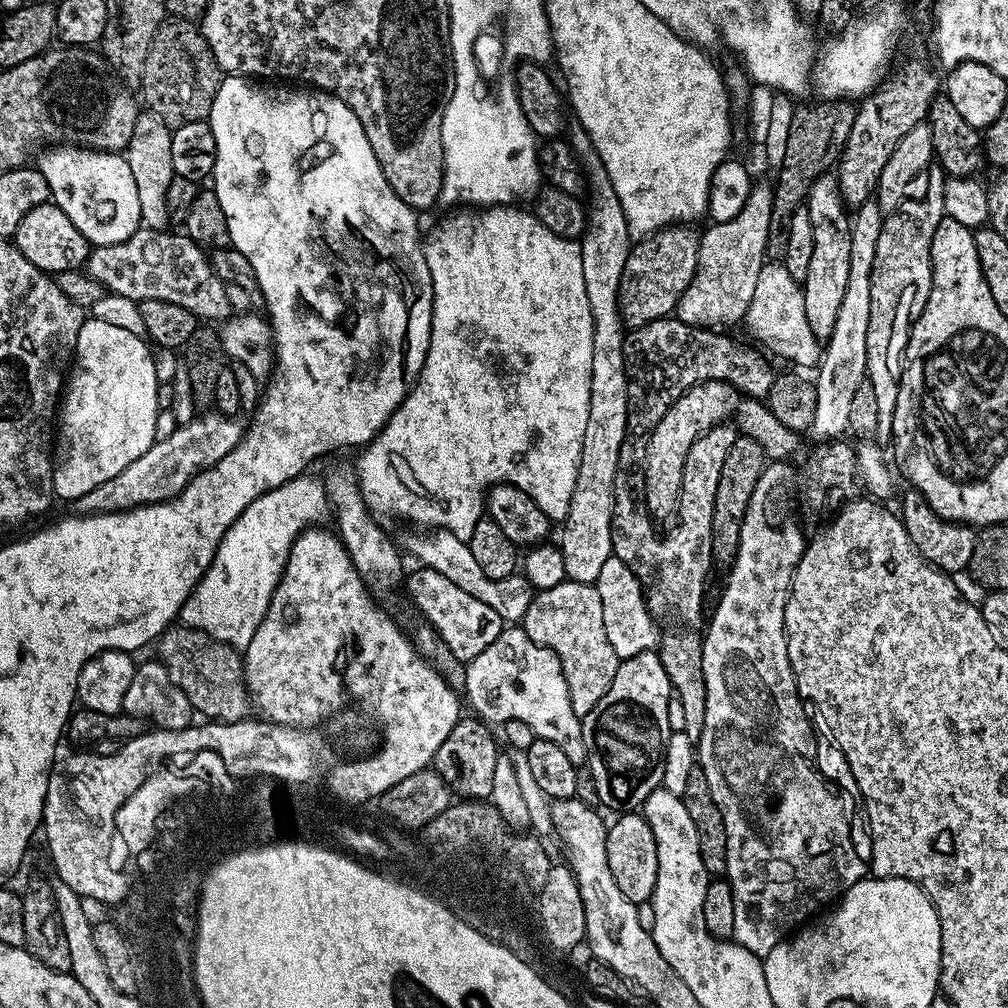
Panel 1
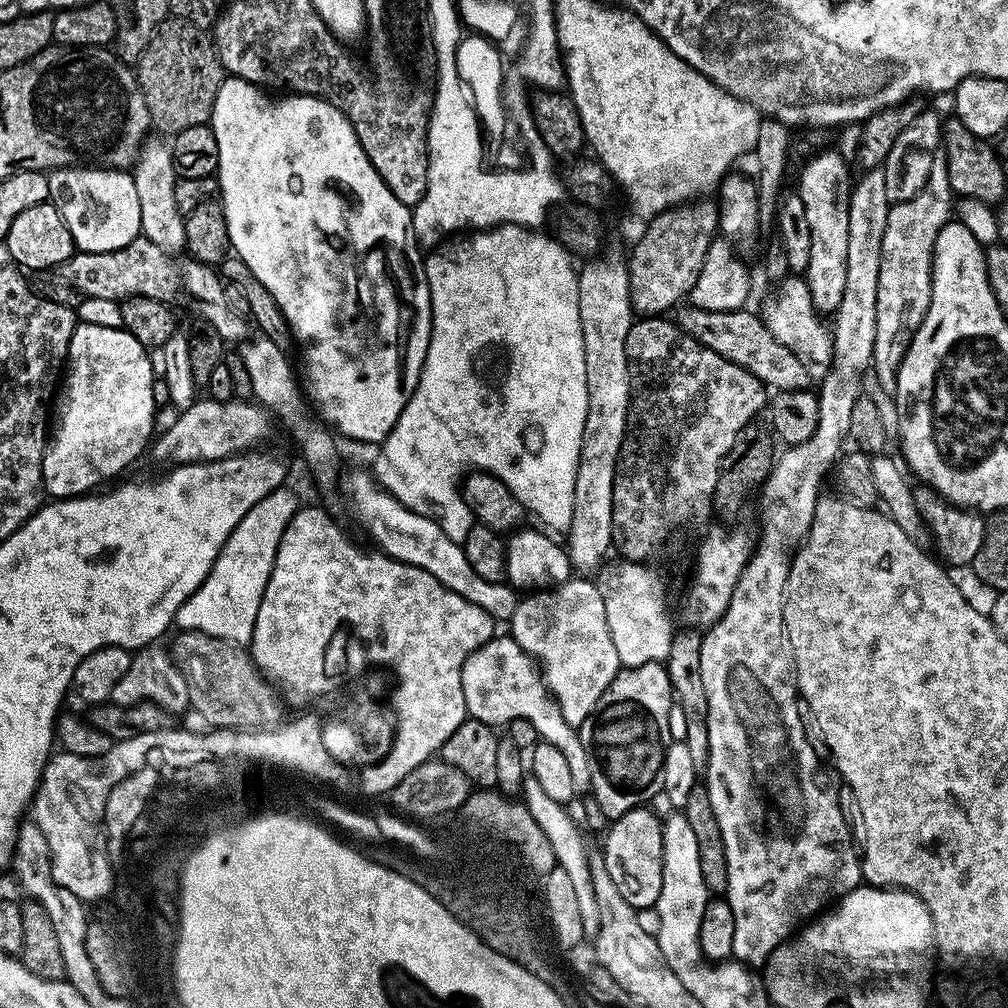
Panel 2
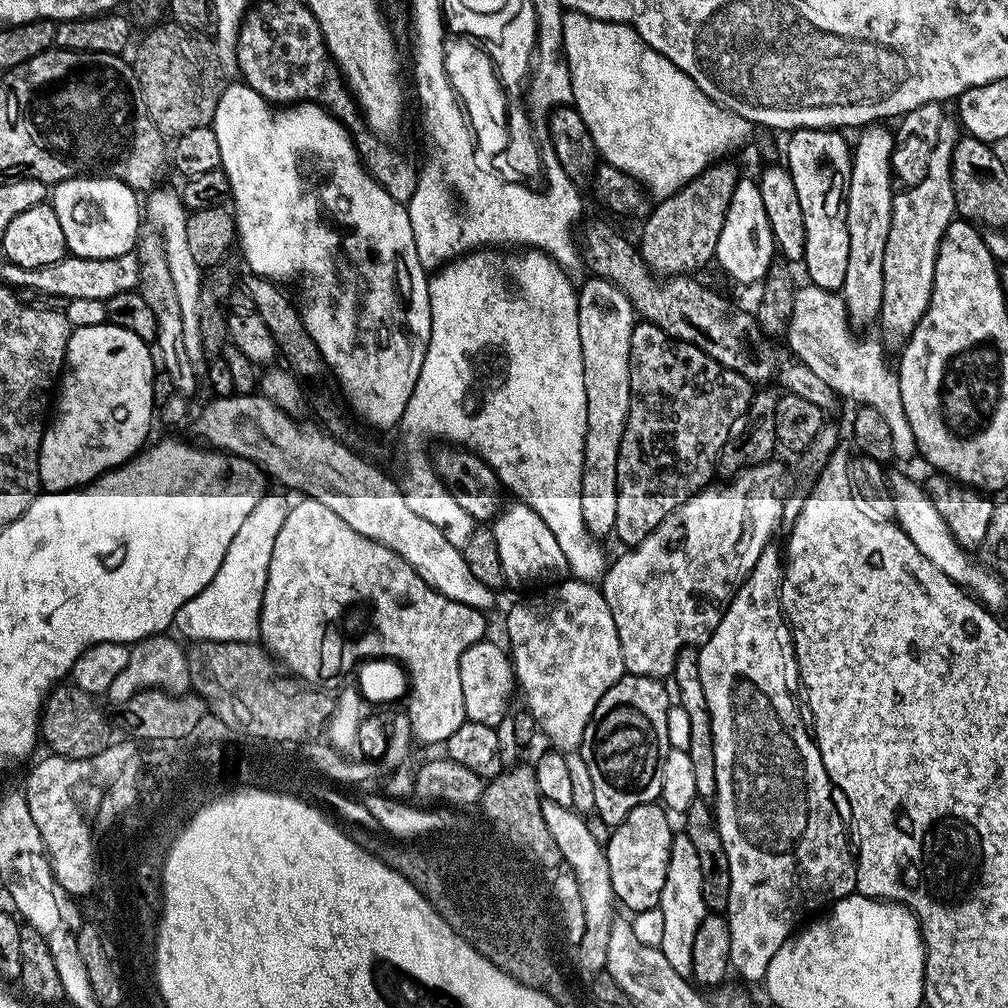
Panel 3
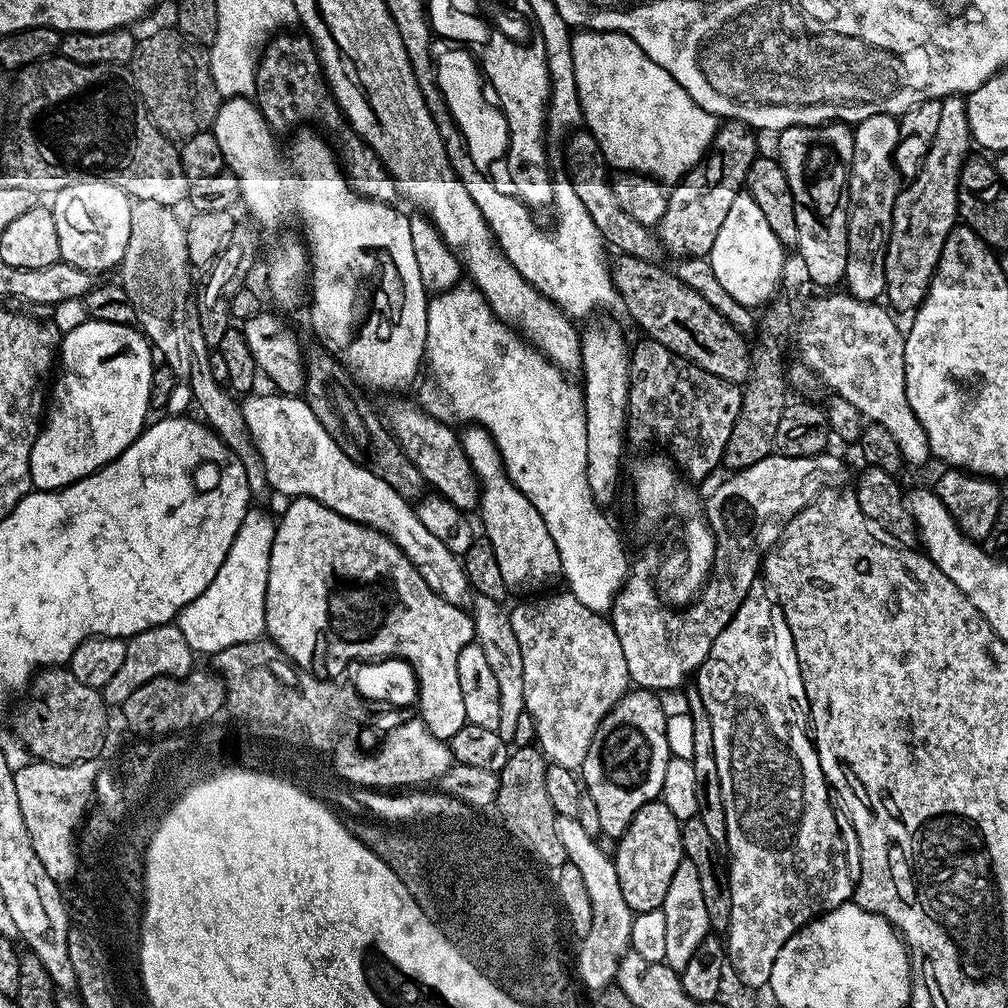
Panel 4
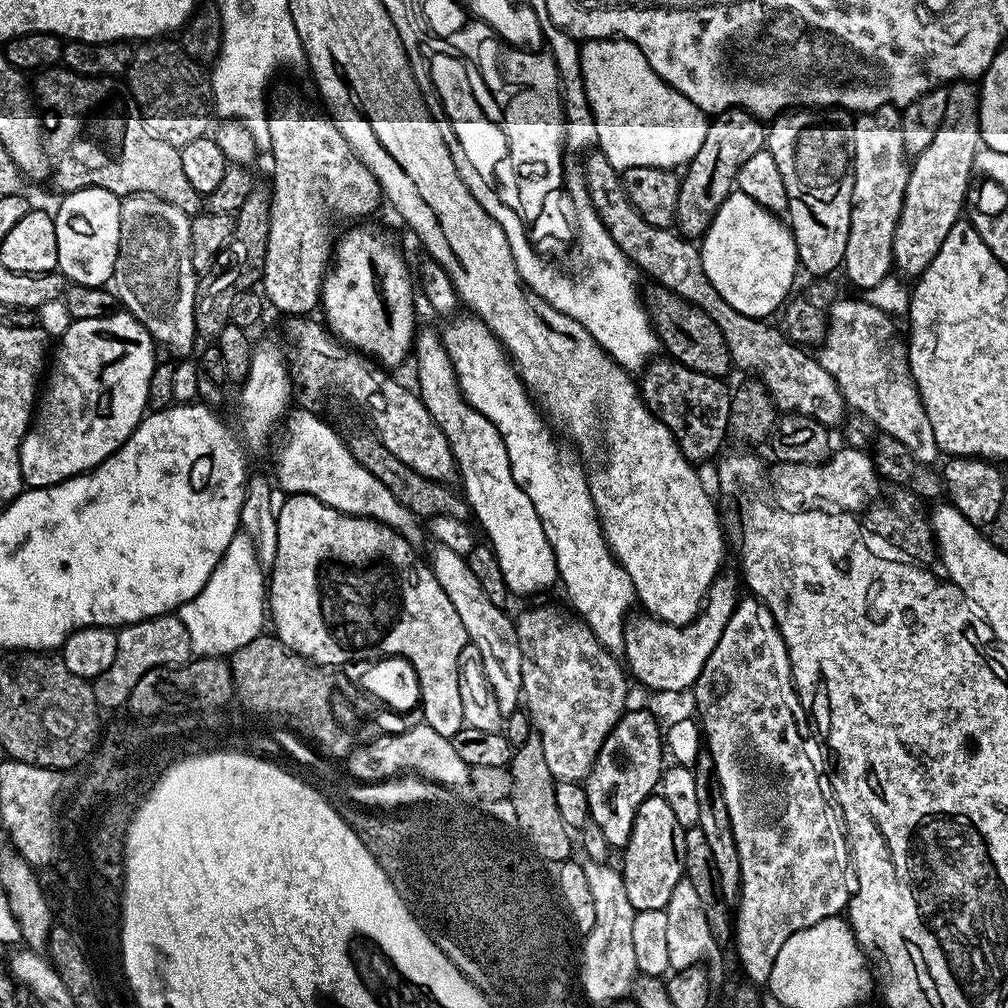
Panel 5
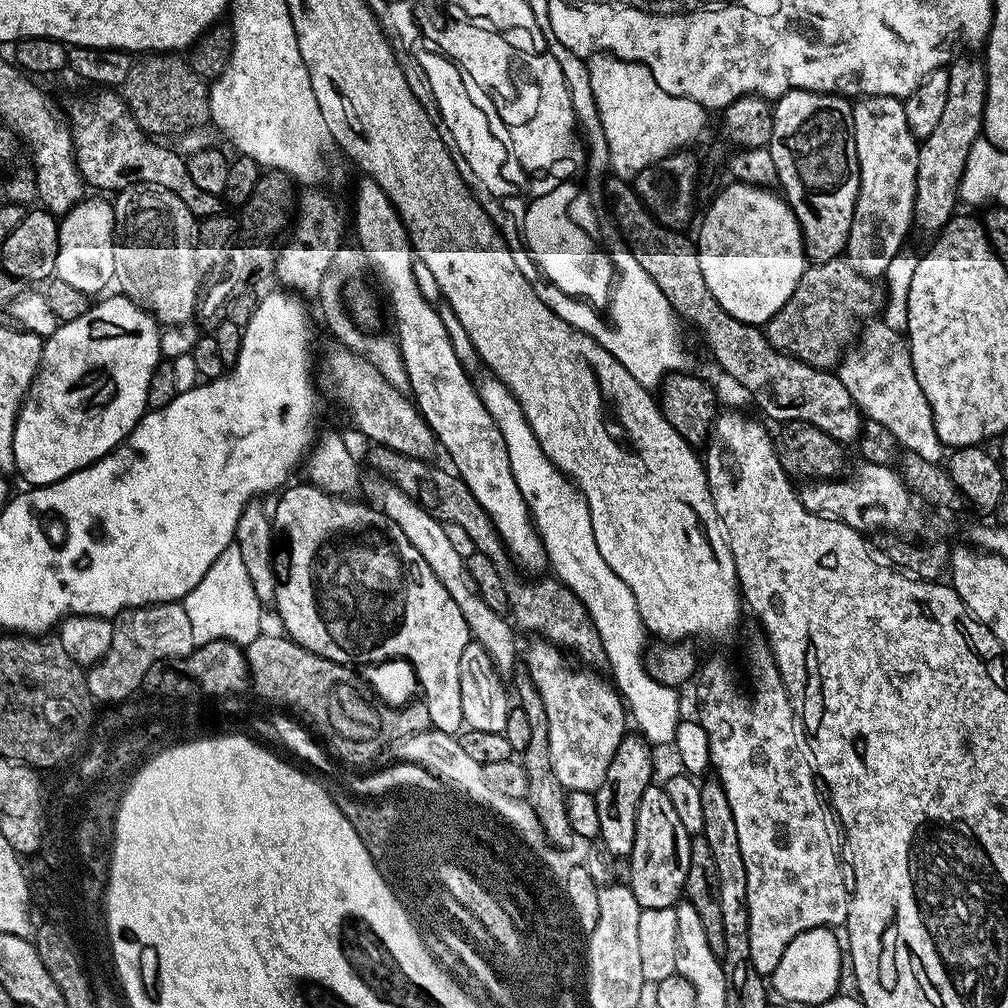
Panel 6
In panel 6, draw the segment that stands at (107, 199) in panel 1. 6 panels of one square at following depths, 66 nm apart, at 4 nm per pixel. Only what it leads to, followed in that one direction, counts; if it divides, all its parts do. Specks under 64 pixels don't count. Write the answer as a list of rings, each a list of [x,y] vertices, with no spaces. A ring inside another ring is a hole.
[[[85,198],[69,212],[59,217],[60,249],[54,273],[55,279],[89,294],[103,293],[104,287],[113,283],[115,210],[107,199]]]

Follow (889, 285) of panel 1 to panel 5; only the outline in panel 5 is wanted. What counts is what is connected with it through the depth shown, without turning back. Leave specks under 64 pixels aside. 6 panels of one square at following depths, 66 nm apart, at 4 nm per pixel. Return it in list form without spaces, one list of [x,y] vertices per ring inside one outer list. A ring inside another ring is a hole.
[[[958,80],[947,85],[946,111],[942,118],[942,126],[938,126],[938,134],[930,141],[930,146],[922,150],[911,161],[906,182],[906,194],[902,198],[902,214],[898,218],[898,226],[894,230],[894,246],[892,247],[892,263],[901,277],[918,278],[930,266],[934,254],[942,246],[946,234],[950,234],[950,226],[961,219],[966,208],[966,197],[974,180],[976,154],[982,147],[980,139],[980,94],[975,83]]]

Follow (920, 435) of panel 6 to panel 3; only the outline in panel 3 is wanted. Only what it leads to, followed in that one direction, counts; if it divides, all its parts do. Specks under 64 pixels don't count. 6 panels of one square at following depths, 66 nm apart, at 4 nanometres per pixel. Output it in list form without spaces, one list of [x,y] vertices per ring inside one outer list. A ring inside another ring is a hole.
[[[804,282],[797,287],[794,294],[793,313],[790,314],[788,331],[786,335],[786,347],[793,352],[830,390],[836,392],[837,397],[853,400],[856,406],[864,405],[873,407],[886,418],[890,426],[891,441],[893,442],[893,454],[897,461],[917,459],[916,439],[914,430],[910,430],[910,422],[906,422],[906,410],[902,410],[902,390],[900,389],[900,378],[895,367],[888,365],[888,356],[884,353],[885,345],[879,339],[876,340],[855,340],[852,337],[853,325],[848,319],[848,311],[844,305],[843,295],[822,290],[811,282]]]

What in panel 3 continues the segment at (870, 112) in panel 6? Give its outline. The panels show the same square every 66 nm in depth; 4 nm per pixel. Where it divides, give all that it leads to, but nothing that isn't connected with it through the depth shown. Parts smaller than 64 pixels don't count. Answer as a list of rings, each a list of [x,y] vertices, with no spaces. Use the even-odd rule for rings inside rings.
[[[883,123],[867,125],[854,140],[852,173],[846,202],[846,226],[850,230],[850,258],[846,261],[846,282],[842,289],[848,319],[853,325],[868,324],[877,319],[882,306],[882,258],[886,258],[886,234],[890,234],[894,177],[892,147],[896,141],[893,129]]]

